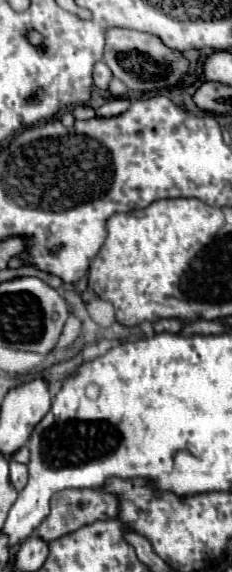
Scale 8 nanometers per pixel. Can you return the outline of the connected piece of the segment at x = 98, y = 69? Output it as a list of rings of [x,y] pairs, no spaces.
[[[99,62],[99,64],[95,64],[93,78],[95,78],[95,86],[97,86],[97,88],[107,90],[107,88],[109,88],[109,82],[111,82],[111,78],[113,78],[113,72],[107,68],[105,62]]]

